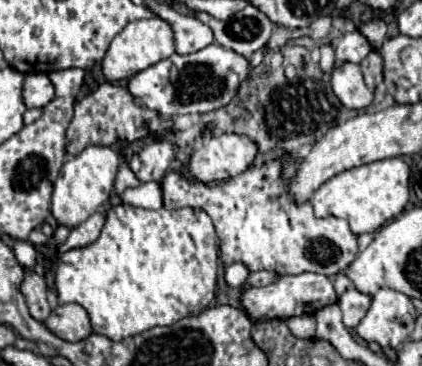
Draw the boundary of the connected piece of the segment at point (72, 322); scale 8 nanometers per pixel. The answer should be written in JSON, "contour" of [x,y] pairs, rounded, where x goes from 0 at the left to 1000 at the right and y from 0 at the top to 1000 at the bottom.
{"contour":[[[182,828],[135,833],[107,872],[107,893],[154,932],[206,926],[206,915],[220,910],[206,850]]]}

